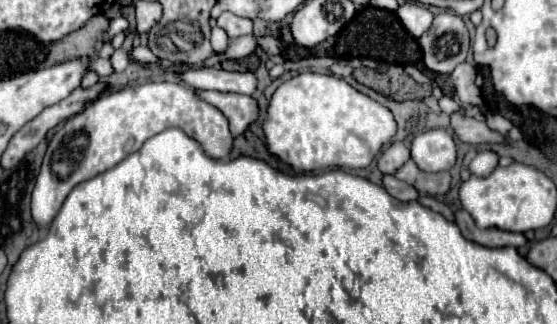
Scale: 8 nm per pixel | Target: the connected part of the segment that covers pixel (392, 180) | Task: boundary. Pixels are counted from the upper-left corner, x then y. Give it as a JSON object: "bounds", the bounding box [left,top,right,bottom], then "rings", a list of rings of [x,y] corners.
{"bounds":[383,176,419,202],"rings":[[[383,176],[383,188],[397,200],[401,202],[411,202],[411,200],[417,200],[419,198],[419,192],[407,184],[407,182],[401,182],[397,180],[395,176]]]}

